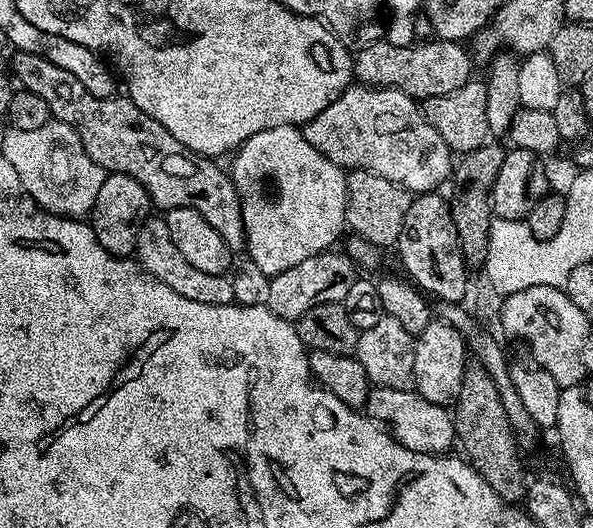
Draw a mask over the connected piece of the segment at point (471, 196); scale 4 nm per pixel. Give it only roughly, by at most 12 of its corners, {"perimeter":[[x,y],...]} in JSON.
{"perimeter":[[486,141],[451,172],[449,208],[470,268],[487,257],[506,148]]}

